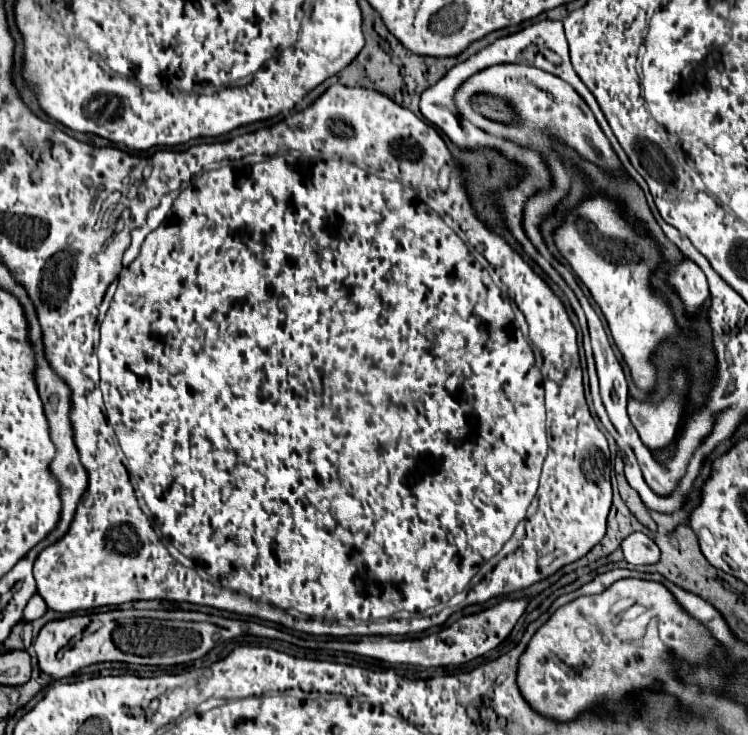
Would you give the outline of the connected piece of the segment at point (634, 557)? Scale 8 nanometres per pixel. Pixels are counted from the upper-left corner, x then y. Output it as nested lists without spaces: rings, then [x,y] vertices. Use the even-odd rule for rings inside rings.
[[[640,531],[630,533],[620,543],[620,549],[624,553],[624,559],[630,565],[652,565],[652,563],[658,563],[658,559],[660,559],[660,551],[658,551],[656,543]]]

